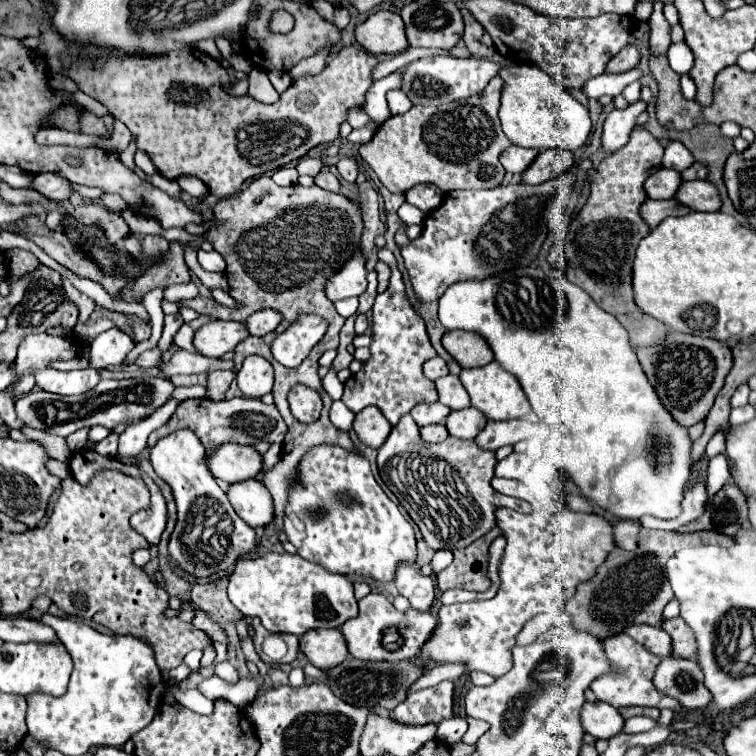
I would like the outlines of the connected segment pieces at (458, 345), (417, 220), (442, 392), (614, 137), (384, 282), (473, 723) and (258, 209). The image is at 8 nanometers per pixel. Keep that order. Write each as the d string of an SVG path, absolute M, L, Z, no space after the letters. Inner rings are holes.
M453 330L445 332L443 348L453 356L461 368L477 368L493 362L493 352L489 344L475 332Z
M403 204L399 210L397 210L399 218L405 222L405 224L421 224L425 214L419 210L419 208L411 208L409 204Z
M447 374L447 376L439 378L439 380L435 380L435 386L437 386L437 392L439 392L439 402L445 404L447 408L461 410L461 408L471 406L469 404L469 394L463 388L459 376Z
M642 100L637 101L623 110L613 110L603 126L601 146L607 152L615 152L629 142L629 136L635 128L635 120L641 112L646 111L647 105Z
M377 262L375 270L377 270L377 274L379 274L379 290L377 290L377 292L381 294L381 292L385 292L387 286L389 286L389 274L391 274L391 268L389 268L385 262Z
M467 718L467 724L469 724L469 730L463 734L463 742L465 744L475 744L489 728L487 722L483 720L477 720L477 718Z
M263 174L263 176L255 178L245 190L237 192L235 196L221 198L213 212L215 212L217 220L209 228L205 238L209 238L213 248L225 258L225 262L227 262L225 276L227 276L227 284L229 284L229 294L241 306L229 308L229 306L215 302L209 296L195 296L191 300L181 300L179 302L181 308L191 308L199 314L213 316L215 320L245 320L255 310L273 308L283 314L283 322L293 322L299 312L315 312L329 322L327 336L311 350L309 358L297 368L283 368L283 364L277 364L269 352L271 342L263 344L263 348L261 348L263 354L259 352L259 356L267 356L267 360L275 368L273 398L275 398L277 410L281 412L281 416L287 424L287 434L283 440L283 456L275 468L265 472L265 480L263 480L263 484L267 486L267 490L271 492L273 502L275 502L277 532L283 532L281 520L283 520L285 504L289 498L287 480L291 474L297 472L297 466L299 466L303 454L315 444L337 444L341 448L355 450L349 440L349 434L335 428L329 420L327 412L329 412L329 406L333 400L323 390L323 382L317 374L317 368L319 368L321 354L329 348L339 346L339 332L341 332L341 326L345 324L345 318L337 314L333 302L329 298L325 298L323 282L327 278L331 278L335 272L339 272L343 262L359 248L359 240L361 240L361 232L363 232L361 208L357 208L355 202L351 202L349 198L335 194L335 192L327 192L319 186L305 188L305 186L295 184L295 186L283 188L283 186L277 186L269 174ZM261 194L263 194L263 200L259 204L255 204L253 198L257 198ZM295 384L311 386L313 390L317 390L321 394L323 414L317 422L299 424L297 420L293 420L293 416L289 412L289 404L287 404L287 392Z

